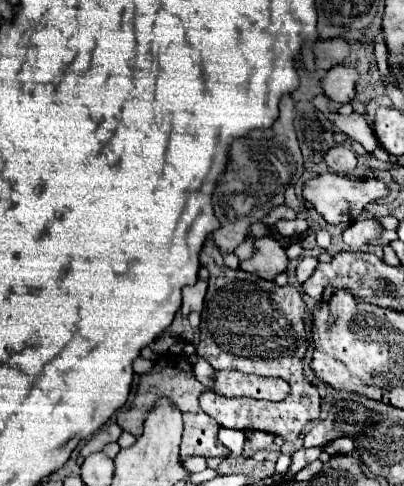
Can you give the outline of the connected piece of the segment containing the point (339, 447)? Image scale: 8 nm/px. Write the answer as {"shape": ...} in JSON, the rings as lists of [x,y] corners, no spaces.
{"shape":[[[343,436],[328,443],[323,450],[330,456],[351,454],[355,450],[355,441],[353,438]]]}

